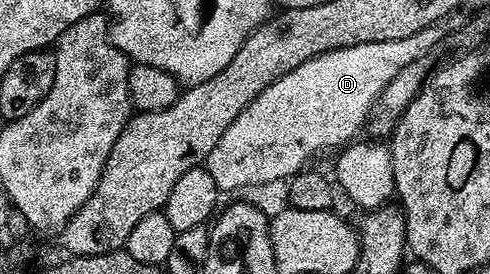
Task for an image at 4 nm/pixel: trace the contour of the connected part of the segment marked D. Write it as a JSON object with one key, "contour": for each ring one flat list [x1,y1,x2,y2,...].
{"contour":[[454,19,440,20,431,24,425,30,413,34,409,38,397,38,389,42,361,42,357,46,345,46,337,50,329,50,309,58,309,62,301,62,289,74,277,78,221,134,217,146,207,155,205,166,209,174,213,174,213,182,217,182,220,193,235,192,238,188,255,188,258,184,275,184,278,180,290,181,292,176,304,171,314,156,327,152,330,148,338,149,356,139,355,136,363,128,363,123,376,111,377,105,383,98,385,86,405,70,414,60,422,60,430,48,435,48,439,40,443,40,456,31]]}

